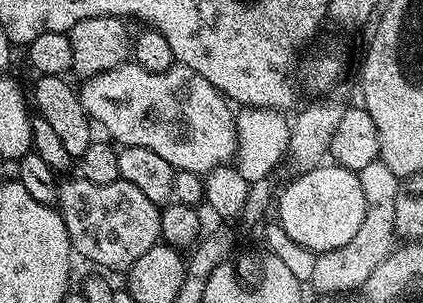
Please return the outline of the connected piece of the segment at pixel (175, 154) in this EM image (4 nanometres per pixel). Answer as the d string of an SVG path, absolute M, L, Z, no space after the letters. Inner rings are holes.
M128 61L83 80L81 85L78 96L86 115L100 123L119 146L152 149L175 170L201 175L235 158L236 115L231 104L187 66L175 64L158 74Z

